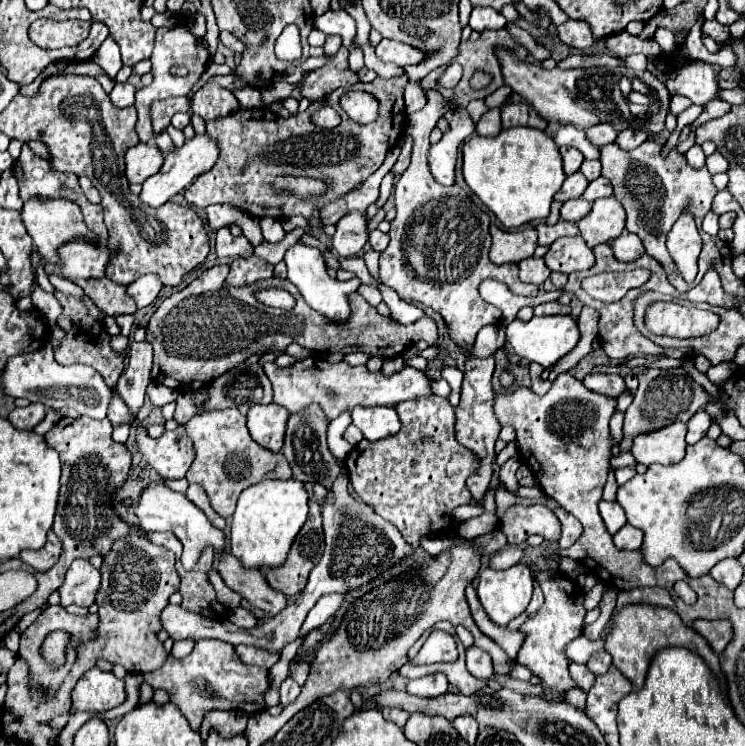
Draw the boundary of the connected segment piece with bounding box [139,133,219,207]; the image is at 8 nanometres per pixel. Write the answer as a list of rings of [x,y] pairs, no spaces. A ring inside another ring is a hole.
[[[207,133],[203,135],[195,135],[193,139],[185,139],[185,145],[183,147],[175,147],[173,151],[169,151],[165,155],[165,163],[163,167],[153,175],[149,177],[145,183],[143,183],[143,191],[141,191],[141,201],[149,207],[161,207],[165,201],[169,201],[171,197],[175,197],[177,193],[181,193],[187,185],[191,185],[191,181],[199,175],[203,175],[205,171],[209,171],[215,161],[219,157],[219,145],[215,139],[211,139]]]

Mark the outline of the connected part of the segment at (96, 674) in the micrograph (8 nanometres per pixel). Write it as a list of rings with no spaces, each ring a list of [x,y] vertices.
[[[93,667],[77,681],[73,689],[73,709],[50,720],[49,724],[54,728],[62,728],[75,711],[103,713],[113,707],[119,707],[125,699],[125,681],[117,679],[109,671]]]

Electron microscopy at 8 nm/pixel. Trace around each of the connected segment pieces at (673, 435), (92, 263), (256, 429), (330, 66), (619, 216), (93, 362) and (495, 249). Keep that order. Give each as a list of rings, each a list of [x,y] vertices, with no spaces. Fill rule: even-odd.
[[[681,421],[651,433],[641,433],[633,439],[631,453],[635,461],[643,465],[679,463],[685,457],[685,447],[687,447],[685,433],[687,433],[687,425]]]
[[[69,241],[67,247],[59,251],[61,263],[51,265],[45,261],[45,271],[57,273],[65,279],[95,279],[105,275],[105,263],[113,253],[103,245],[93,245],[85,241]]]
[[[253,405],[247,413],[247,429],[261,447],[269,451],[281,451],[287,419],[289,413],[281,405]]]
[[[341,47],[323,67],[309,71],[299,91],[303,99],[315,103],[315,101],[325,101],[329,91],[335,91],[339,87],[351,87],[357,81],[359,81],[357,73],[353,73],[347,63],[347,49]]]
[[[613,197],[597,199],[589,215],[585,215],[577,225],[581,237],[589,247],[595,247],[599,243],[609,243],[617,239],[625,229],[625,211],[621,203],[617,203],[617,199]]]
[[[53,291],[53,295],[57,297],[57,301],[61,303],[63,311],[61,315],[57,317],[57,327],[61,327],[65,331],[65,337],[61,339],[59,347],[55,349],[55,361],[61,363],[61,365],[71,365],[71,363],[85,363],[85,365],[91,365],[95,371],[101,373],[101,377],[105,379],[105,385],[113,391],[115,389],[115,383],[117,383],[117,377],[121,375],[123,371],[123,363],[125,363],[125,357],[127,357],[127,351],[123,353],[117,353],[111,349],[111,335],[107,333],[105,327],[99,325],[99,319],[91,317],[85,303],[79,299],[79,297],[73,297],[73,295],[65,295],[61,291]]]
[[[491,225],[491,251],[489,259],[497,265],[503,263],[519,263],[525,257],[531,257],[537,247],[537,231],[525,229],[525,231],[505,231],[497,225]]]

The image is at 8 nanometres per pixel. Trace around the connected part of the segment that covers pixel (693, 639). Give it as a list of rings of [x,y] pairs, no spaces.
[[[635,603],[635,605],[625,605],[625,607],[621,607],[619,611],[613,613],[613,617],[611,617],[611,629],[609,629],[607,637],[605,637],[605,651],[611,655],[613,665],[615,665],[615,667],[617,667],[617,669],[619,669],[619,671],[633,683],[635,689],[639,689],[639,687],[645,683],[645,675],[647,675],[647,667],[649,667],[649,663],[651,663],[651,657],[653,657],[657,651],[665,649],[665,647],[685,647],[685,649],[691,649],[691,651],[695,651],[695,653],[707,657],[707,665],[709,665],[709,669],[711,669],[721,681],[725,681],[723,675],[721,675],[719,659],[717,659],[717,655],[711,651],[709,643],[707,643],[701,635],[697,635],[691,627],[687,627],[687,625],[681,621],[681,617],[679,617],[673,609],[657,607],[657,605],[647,605],[647,603]]]

